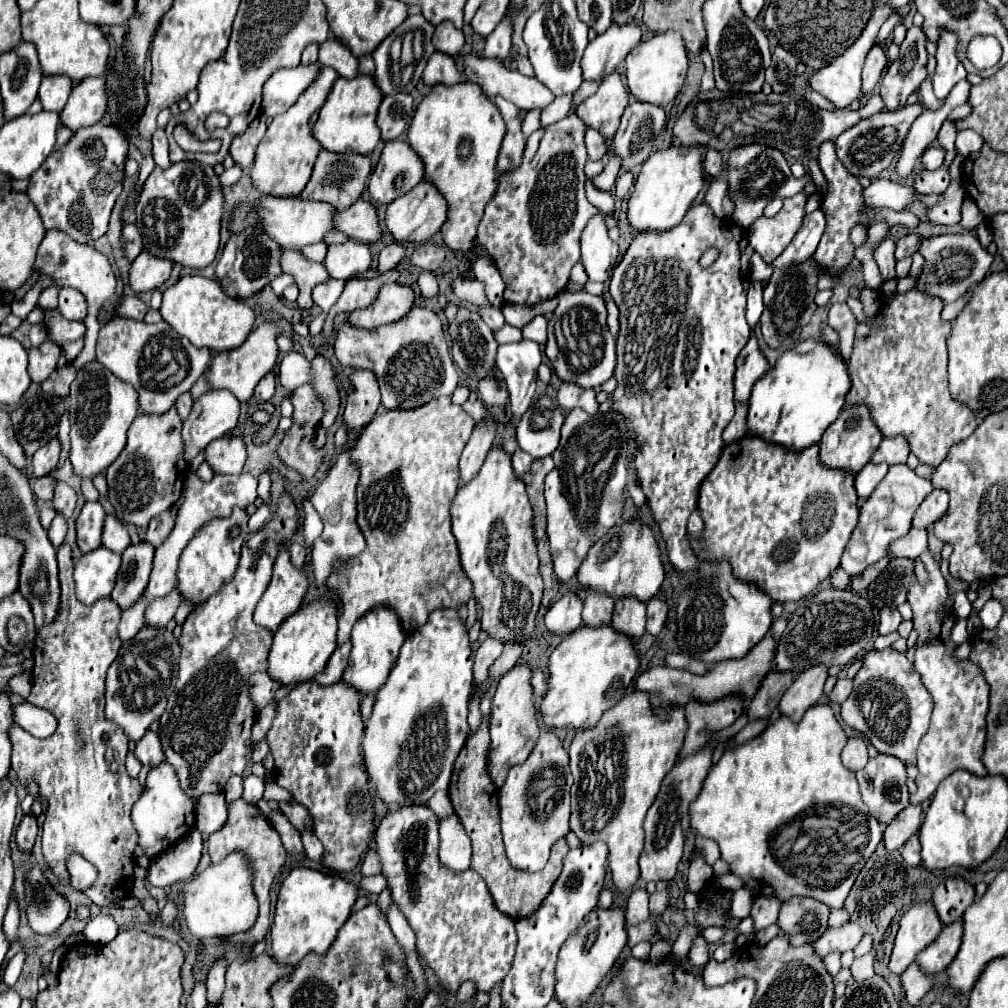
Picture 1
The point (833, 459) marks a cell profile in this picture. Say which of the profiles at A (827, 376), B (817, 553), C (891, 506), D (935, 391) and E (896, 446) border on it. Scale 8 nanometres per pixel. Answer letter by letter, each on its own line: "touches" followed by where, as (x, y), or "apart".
A: touches (831, 424)
B: touches (831, 467)
C: apart
D: touches (869, 415)
E: touches (875, 449)

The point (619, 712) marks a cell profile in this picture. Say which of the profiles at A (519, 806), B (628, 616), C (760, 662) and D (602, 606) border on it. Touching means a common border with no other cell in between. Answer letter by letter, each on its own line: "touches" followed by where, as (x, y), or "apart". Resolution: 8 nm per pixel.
A: touches (571, 787)
B: apart
C: touches (649, 698)
D: apart

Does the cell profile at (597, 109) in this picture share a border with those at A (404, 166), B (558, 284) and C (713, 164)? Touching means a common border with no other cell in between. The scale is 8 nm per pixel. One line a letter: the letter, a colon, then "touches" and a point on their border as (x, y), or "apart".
A: apart
B: touches (580, 118)
C: apart

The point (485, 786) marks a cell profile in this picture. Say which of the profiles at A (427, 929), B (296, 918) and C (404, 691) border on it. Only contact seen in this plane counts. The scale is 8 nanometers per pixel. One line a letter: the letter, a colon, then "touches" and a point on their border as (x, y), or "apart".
A: touches (491, 894)
B: apart
C: touches (454, 763)

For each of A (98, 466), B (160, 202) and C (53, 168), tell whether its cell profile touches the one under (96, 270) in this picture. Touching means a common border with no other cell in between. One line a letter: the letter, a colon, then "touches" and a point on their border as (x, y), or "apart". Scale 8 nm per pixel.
A: touches (86, 364)
B: apart
C: touches (69, 236)

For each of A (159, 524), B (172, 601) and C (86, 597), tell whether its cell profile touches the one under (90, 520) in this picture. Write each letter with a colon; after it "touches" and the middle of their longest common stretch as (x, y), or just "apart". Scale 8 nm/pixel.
A: apart
B: apart
C: touches (92, 550)

